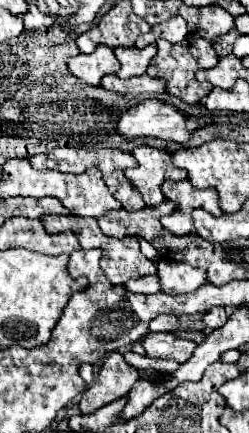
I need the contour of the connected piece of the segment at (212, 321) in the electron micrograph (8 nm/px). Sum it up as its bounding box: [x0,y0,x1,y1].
[203,308,227,328]

